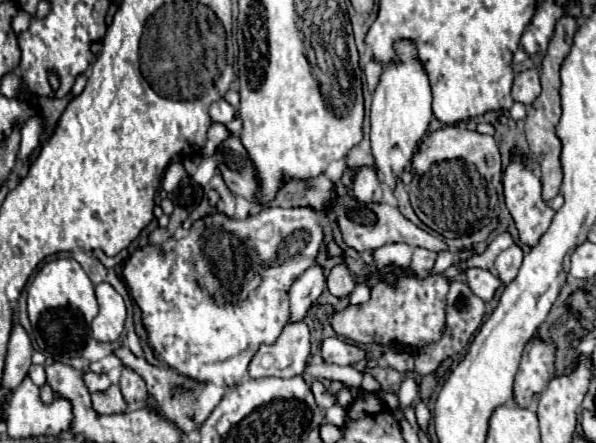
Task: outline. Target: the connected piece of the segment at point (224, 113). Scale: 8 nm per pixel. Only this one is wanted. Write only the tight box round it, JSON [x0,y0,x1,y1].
[210,99,236,123]

